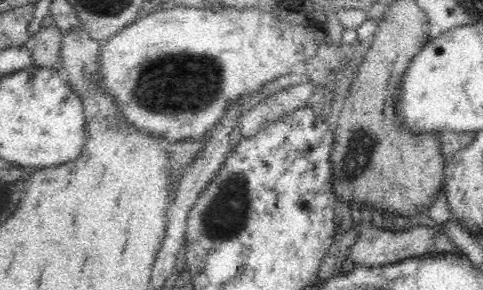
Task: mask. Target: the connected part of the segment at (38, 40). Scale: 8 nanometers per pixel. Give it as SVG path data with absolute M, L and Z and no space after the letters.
M55 24L41 28L24 43L36 67L55 68L59 65L62 32Z

